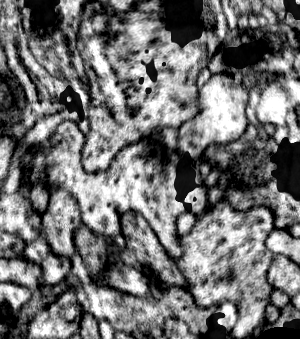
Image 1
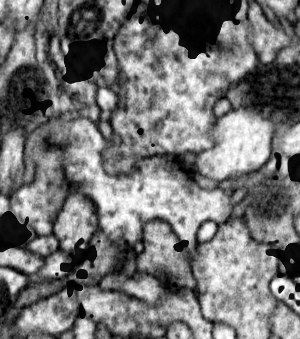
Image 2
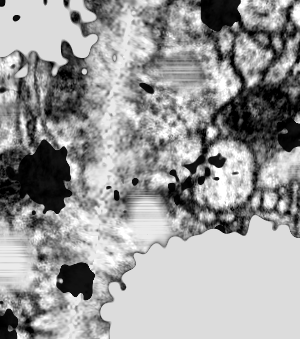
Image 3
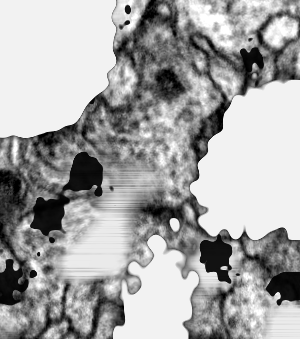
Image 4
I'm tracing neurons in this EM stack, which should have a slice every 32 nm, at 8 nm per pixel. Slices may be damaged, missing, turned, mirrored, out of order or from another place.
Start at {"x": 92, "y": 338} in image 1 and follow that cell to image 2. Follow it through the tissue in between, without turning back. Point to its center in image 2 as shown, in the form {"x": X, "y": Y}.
{"x": 85, "y": 329}

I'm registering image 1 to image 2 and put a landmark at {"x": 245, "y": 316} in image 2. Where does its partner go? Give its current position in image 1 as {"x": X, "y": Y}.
{"x": 243, "y": 283}

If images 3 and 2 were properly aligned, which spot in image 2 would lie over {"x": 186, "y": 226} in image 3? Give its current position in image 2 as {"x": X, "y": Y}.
{"x": 186, "y": 191}

